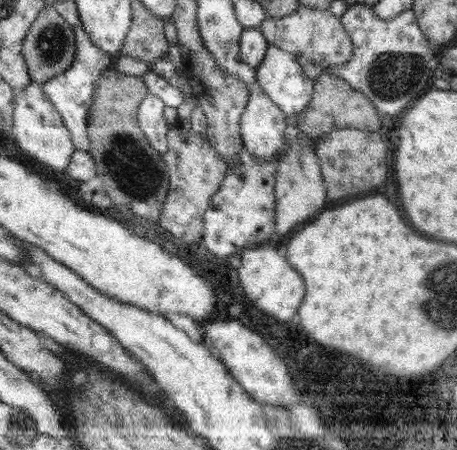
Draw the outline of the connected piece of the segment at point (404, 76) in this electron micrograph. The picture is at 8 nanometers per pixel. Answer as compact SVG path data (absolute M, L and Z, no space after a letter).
M353 4L339 18L352 44L353 53L341 66L325 68L343 79L352 89L359 91L377 112L397 114L405 112L426 90L431 88L437 48L421 33L415 15L403 10L391 20L377 18L369 5Z

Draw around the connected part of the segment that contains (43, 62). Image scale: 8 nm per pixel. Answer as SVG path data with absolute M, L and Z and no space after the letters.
M48 5L32 24L20 50L28 61L32 81L44 84L72 67L77 56L76 32L73 31L73 25L69 24L69 21L53 5Z

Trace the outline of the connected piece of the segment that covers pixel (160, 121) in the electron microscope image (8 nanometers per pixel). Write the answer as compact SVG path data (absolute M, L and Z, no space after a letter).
M151 92L143 99L140 106L140 127L149 137L149 143L164 155L169 150L168 134L170 124L165 122L165 101Z

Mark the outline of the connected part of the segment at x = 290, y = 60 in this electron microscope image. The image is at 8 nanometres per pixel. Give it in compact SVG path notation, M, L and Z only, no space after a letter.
M269 45L263 56L263 60L255 68L255 76L259 88L277 105L282 114L289 121L294 121L299 112L305 108L305 105L311 98L313 92L313 78L305 76L299 62L294 59L294 55Z

